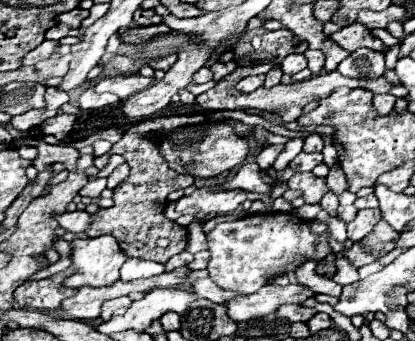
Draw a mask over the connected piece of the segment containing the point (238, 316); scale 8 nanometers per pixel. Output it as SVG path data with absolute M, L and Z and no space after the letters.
M265 284L261 290L249 296L233 298L231 302L227 302L227 310L235 322L249 322L273 314L283 304L301 304L313 296L315 292L301 284L287 284L287 286Z

